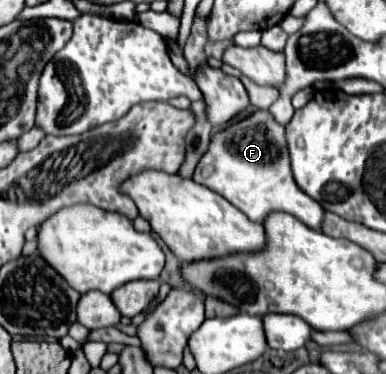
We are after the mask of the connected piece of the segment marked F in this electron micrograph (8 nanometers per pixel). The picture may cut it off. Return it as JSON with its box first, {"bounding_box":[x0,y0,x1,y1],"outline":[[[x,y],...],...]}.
{"bounding_box":[192,110,324,230],"outline":[[[254,110],[244,120],[218,130],[210,140],[206,156],[198,162],[192,180],[224,196],[254,222],[264,222],[270,212],[288,212],[316,230],[324,218],[322,206],[294,184],[284,128],[268,110]]]}

